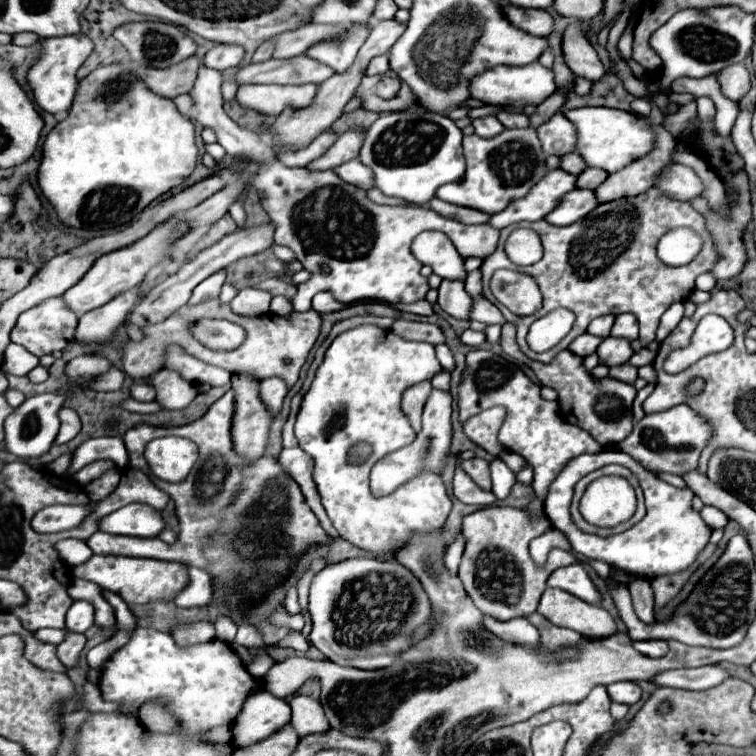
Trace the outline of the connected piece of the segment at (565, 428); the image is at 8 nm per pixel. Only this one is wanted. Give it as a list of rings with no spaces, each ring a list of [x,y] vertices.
[[[473,349],[467,355],[467,365],[459,383],[459,421],[465,423],[473,415],[497,405],[507,409],[505,423],[499,429],[499,443],[507,451],[523,455],[533,467],[533,491],[541,503],[545,503],[549,485],[573,457],[603,451],[587,431],[567,423],[559,415],[557,401],[541,399],[539,385],[535,385],[515,363],[507,363],[507,359],[493,351]]]

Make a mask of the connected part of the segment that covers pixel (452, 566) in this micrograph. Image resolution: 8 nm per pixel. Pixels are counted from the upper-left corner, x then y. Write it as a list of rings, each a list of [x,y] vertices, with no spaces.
[[[457,537],[455,543],[447,549],[445,553],[445,567],[449,573],[457,573],[457,567],[459,567],[459,561],[461,561],[461,555],[463,555],[463,539]]]

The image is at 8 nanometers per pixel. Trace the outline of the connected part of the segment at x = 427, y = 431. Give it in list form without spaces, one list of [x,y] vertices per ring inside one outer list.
[[[433,389],[429,393],[425,409],[423,409],[423,429],[421,429],[421,433],[417,433],[417,439],[413,441],[413,445],[393,451],[375,463],[375,467],[371,471],[371,491],[377,497],[393,493],[393,489],[397,489],[399,485],[403,485],[405,481],[409,481],[423,469],[441,473],[449,445],[451,445],[451,403],[453,403],[453,399],[451,399],[449,391]]]

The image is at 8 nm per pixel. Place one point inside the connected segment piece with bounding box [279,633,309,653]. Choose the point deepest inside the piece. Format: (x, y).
(294, 640)

